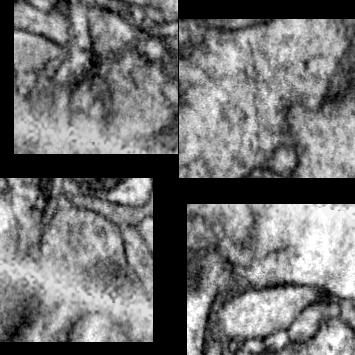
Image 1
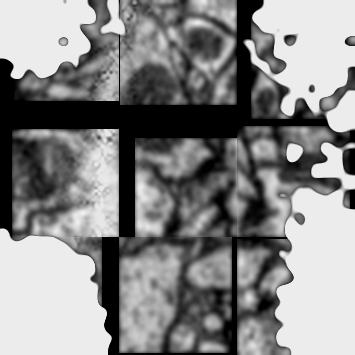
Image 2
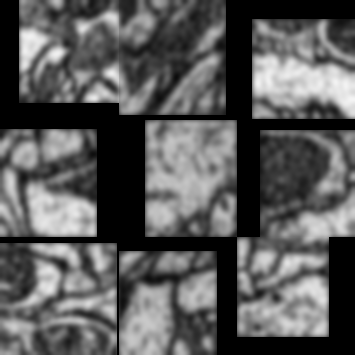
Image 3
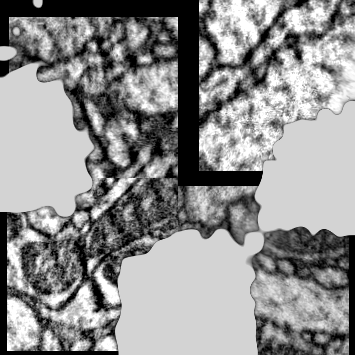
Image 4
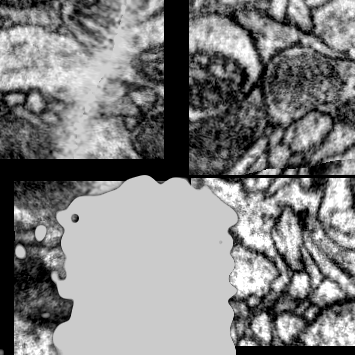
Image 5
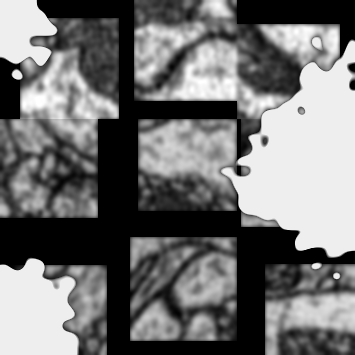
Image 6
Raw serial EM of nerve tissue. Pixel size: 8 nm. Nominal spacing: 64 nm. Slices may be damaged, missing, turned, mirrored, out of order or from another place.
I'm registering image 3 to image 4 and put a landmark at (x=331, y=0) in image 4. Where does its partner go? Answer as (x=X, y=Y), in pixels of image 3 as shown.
(x=218, y=230)

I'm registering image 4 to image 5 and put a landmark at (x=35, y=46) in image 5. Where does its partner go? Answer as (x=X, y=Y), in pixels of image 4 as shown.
(x=279, y=309)

